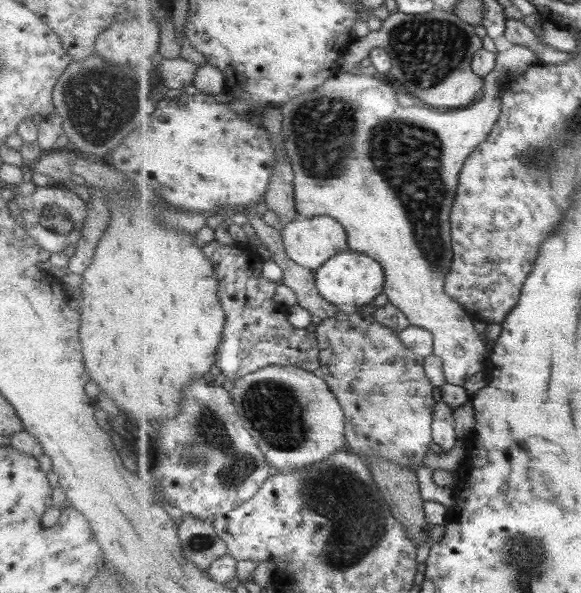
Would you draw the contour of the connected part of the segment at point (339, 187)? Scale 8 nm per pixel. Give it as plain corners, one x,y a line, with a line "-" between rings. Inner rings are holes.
513,45
505,51
498,52
496,55
496,68
485,78
482,98
473,103
468,108
456,110
436,109
429,105
423,107
401,107
397,101
397,93
391,85
385,85
379,81
379,77
375,77
371,71
371,75
365,73
355,73
351,75
349,72
338,71
336,75
327,78
323,86
317,88
313,93
307,93
297,97
281,106
283,119
282,132
286,135
286,148
290,155
294,170
295,170
295,195
296,208
300,217
315,218
320,215
329,215
333,219
338,219
339,223
343,224
348,234
348,244
353,252
362,252
378,260
386,270
386,283
384,293
388,297
388,301
396,305
406,316
411,320
413,326
417,326
434,335
434,354
438,355
444,361
444,370
446,380
453,385
465,385
469,377
477,375
479,371
483,372
486,367
487,357
490,357
487,351
482,334
475,331
473,327
473,316
469,314
466,308
461,307
456,299
451,299
450,295
446,294
445,281
449,271
451,271
451,263
453,263
453,249
451,249
451,225
449,225
449,215
453,211
453,203
457,197
457,185
459,185
459,173
465,165
465,161
474,153
475,149
485,142
491,130
494,129
498,122
499,116
503,111
503,94
509,90
511,83
517,79
522,73
525,73
532,65
543,63
540,61
538,53
526,45

